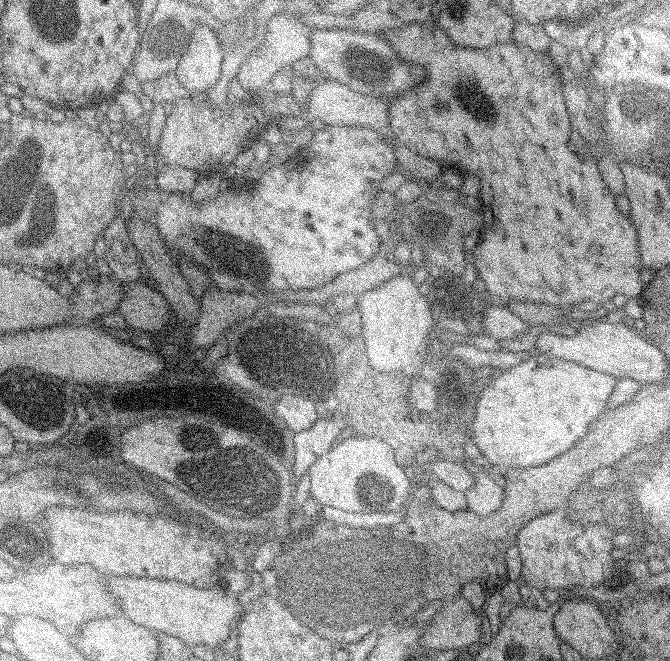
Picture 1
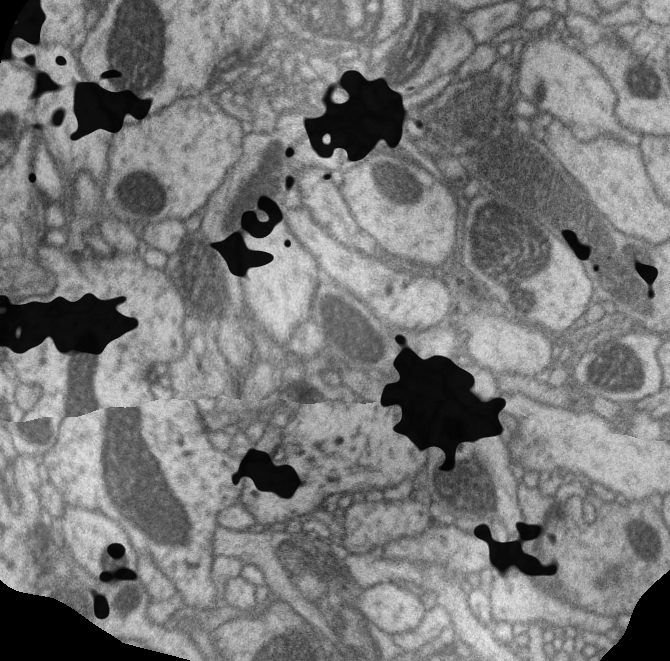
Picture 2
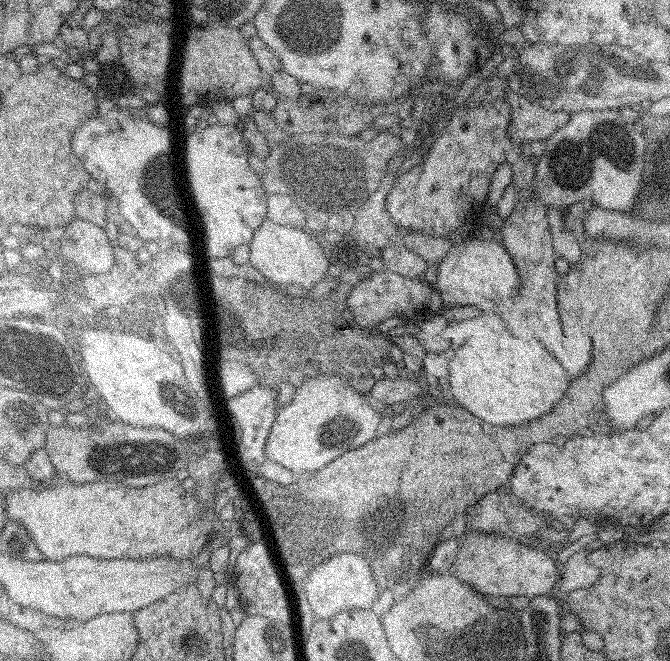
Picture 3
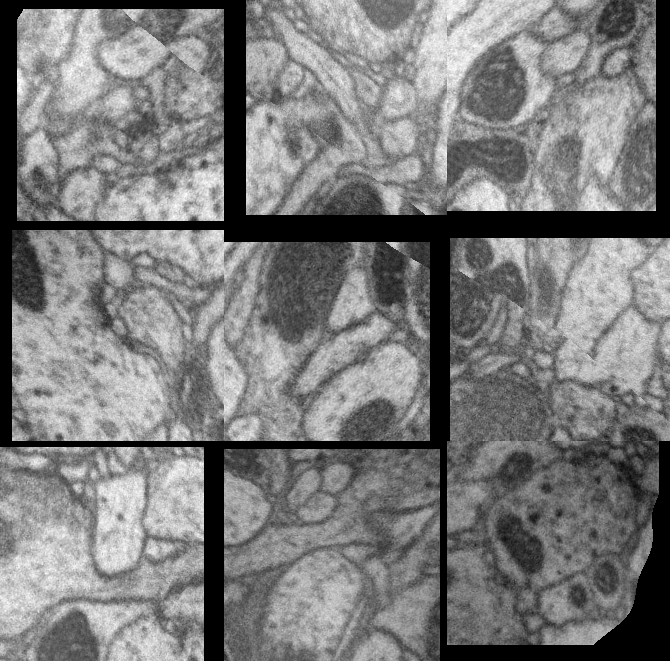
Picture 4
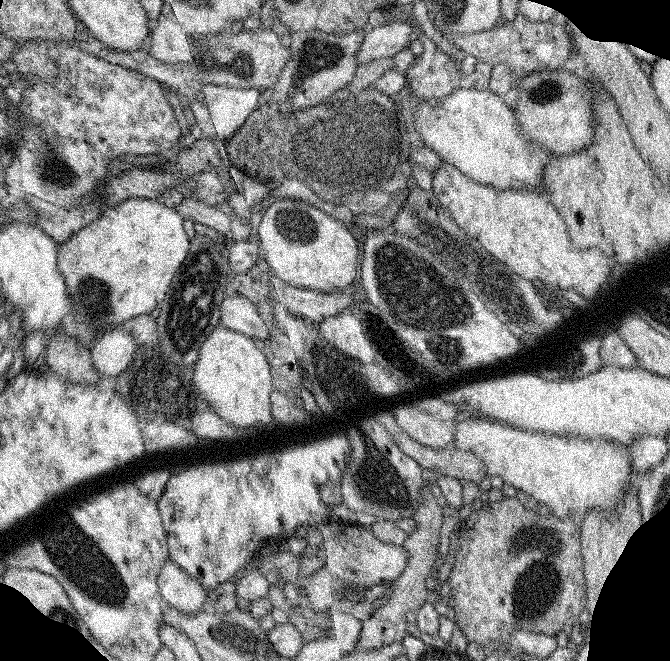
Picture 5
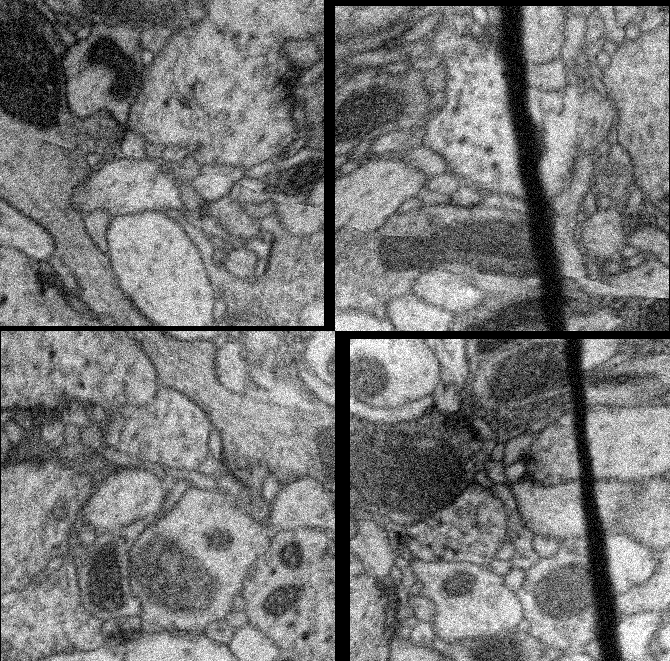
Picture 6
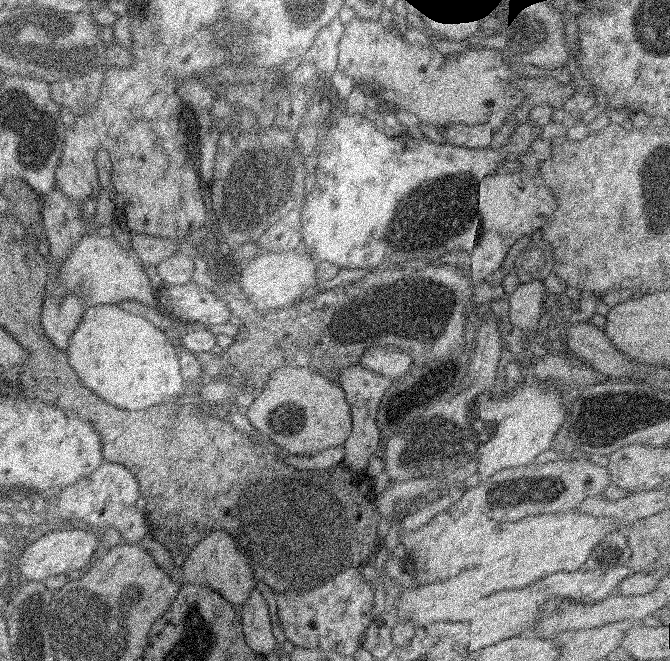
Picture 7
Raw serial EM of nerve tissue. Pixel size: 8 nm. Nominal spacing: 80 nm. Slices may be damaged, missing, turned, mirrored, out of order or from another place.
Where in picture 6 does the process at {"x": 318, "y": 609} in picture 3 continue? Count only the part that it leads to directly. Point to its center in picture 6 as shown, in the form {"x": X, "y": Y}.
{"x": 304, "y": 503}

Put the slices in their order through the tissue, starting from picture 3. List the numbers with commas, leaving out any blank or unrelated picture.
3, 7, 6, 1, 4, 5, 2

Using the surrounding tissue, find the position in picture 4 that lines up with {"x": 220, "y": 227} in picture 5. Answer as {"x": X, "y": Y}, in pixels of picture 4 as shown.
{"x": 298, "y": 484}

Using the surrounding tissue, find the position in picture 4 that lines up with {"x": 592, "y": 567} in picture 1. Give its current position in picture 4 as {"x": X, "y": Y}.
{"x": 315, "y": 629}

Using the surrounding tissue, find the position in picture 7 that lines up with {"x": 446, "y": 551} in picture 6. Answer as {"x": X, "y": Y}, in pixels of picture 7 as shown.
{"x": 314, "y": 637}

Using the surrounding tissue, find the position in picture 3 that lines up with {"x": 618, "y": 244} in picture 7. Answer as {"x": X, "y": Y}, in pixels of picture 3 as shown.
{"x": 9, "y": 175}

